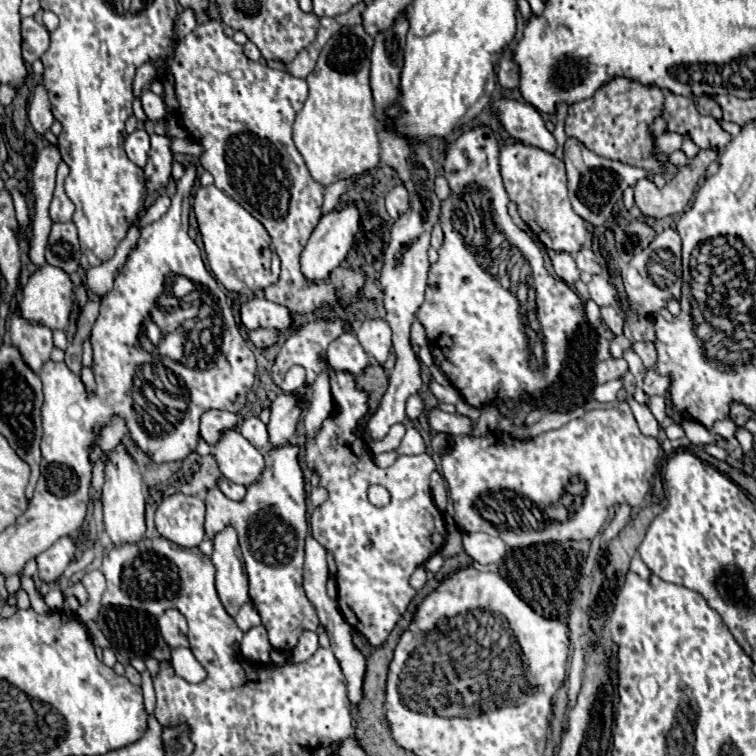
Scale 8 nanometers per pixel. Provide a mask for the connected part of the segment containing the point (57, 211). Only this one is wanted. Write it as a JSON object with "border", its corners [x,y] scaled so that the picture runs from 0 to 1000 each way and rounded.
{"border":[[[79,214],[77,217],[77,233],[74,233],[74,251],[71,251],[71,262],[66,270],[69,294],[90,294],[90,291],[95,291],[95,283],[98,283],[98,270],[85,254],[85,238],[87,238],[90,228],[93,225],[90,225],[87,214]]]}

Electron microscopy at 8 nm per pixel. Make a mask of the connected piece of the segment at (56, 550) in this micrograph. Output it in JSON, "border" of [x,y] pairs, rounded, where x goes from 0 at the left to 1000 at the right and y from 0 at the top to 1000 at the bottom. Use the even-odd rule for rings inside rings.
{"border":[[[87,709],[79,712],[77,717],[69,720],[69,725],[63,725],[61,730],[56,730],[48,743],[50,743],[50,762],[56,770],[71,772],[82,765],[82,757],[87,754],[90,743],[98,738],[98,717]]]}

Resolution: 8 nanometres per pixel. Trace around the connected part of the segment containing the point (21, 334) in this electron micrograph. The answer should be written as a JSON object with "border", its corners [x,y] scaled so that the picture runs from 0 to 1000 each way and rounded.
{"border":[[[24,405],[13,426],[13,450],[29,466],[34,481],[45,492],[50,492],[56,481],[66,476],[66,466],[71,460],[69,437],[58,434],[58,429],[42,429],[42,423],[32,423],[24,413]]]}

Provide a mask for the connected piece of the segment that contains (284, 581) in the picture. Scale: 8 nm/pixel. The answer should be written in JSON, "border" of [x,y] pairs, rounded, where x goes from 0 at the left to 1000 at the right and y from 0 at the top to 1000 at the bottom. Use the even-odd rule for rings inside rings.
{"border":[[[392,587],[360,590],[349,598],[352,619],[344,635],[328,643],[323,661],[302,661],[288,646],[272,653],[272,709],[286,709],[299,696],[315,704],[323,735],[323,751],[331,767],[331,794],[357,839],[357,852],[365,860],[386,860],[402,833],[421,831],[415,802],[399,778],[402,714],[409,708],[405,685],[402,630],[394,614],[397,593]]]}

